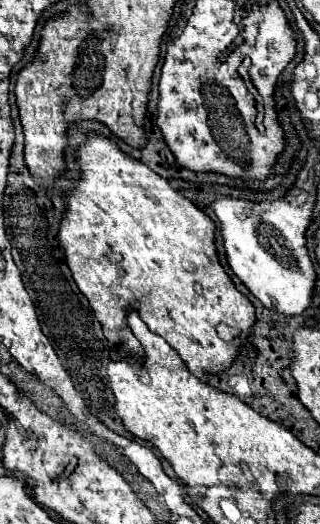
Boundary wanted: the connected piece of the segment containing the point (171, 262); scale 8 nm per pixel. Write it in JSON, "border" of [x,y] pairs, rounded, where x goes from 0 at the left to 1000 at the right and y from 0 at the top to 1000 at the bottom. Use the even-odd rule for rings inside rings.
{"border":[[[284,256],[284,260],[272,263],[272,271],[247,282],[247,317],[253,317],[253,324],[259,324],[259,328],[253,328],[259,340],[241,347],[234,366],[209,370],[209,405],[203,405],[197,420],[191,420],[184,462],[191,462],[197,473],[203,473],[209,508],[222,511],[228,531],[234,531],[247,553],[253,553],[259,565],[278,573],[297,607],[316,615],[316,626],[322,626],[328,645],[341,649],[347,687],[384,687],[384,683],[434,683],[441,691],[453,687],[453,668],[447,668],[447,660],[434,656],[434,649],[416,649],[416,634],[409,634],[403,622],[397,622],[397,599],[403,599],[409,592],[422,592],[422,595],[434,595],[434,607],[466,622],[472,634],[509,641],[509,645],[553,668],[553,676],[566,679],[566,687],[584,695],[584,702],[591,702],[616,721],[641,725],[641,718],[653,718],[653,714],[691,714],[691,710],[703,710],[703,706],[728,695],[728,687],[747,679],[747,664],[759,660],[759,653],[784,641],[784,630],[791,630],[791,622],[797,622],[797,588],[791,588],[791,580],[772,573],[772,565],[759,565],[759,561],[734,550],[734,542],[722,538],[716,523],[697,515],[697,508],[691,508],[691,500],[684,500],[678,473],[672,473],[672,427],[666,427],[666,420],[659,420],[653,412],[641,412],[616,393],[603,393],[584,378],[572,378],[559,366],[547,366],[547,363],[528,355],[522,344],[509,344],[497,332],[484,332],[478,324],[466,324],[453,313],[441,313],[441,309],[403,302],[397,294],[384,294],[347,267],[334,267],[334,263],[322,263],[322,260]],[[347,481],[378,485],[378,489],[384,489],[384,500],[353,500],[353,496],[341,496],[334,489],[341,489]],[[684,618],[747,626],[759,641],[741,645],[734,653],[703,653],[703,649],[691,649],[684,637],[678,637],[678,622],[684,622]]]}

